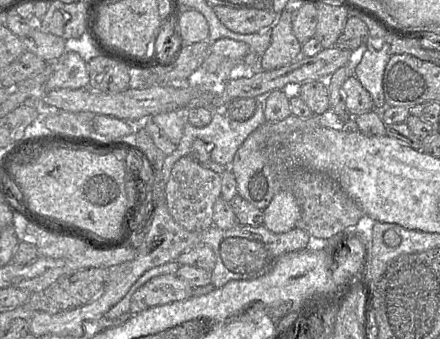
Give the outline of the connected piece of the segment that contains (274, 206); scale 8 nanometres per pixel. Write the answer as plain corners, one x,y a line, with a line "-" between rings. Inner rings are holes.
289,191
277,193
263,212
263,226
276,234
287,233
295,228
300,217
299,205

